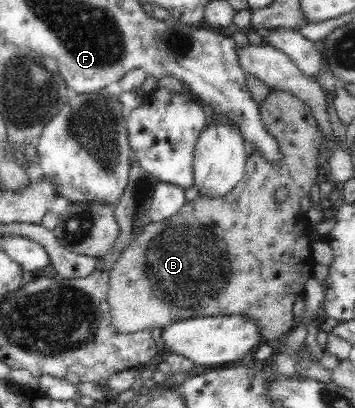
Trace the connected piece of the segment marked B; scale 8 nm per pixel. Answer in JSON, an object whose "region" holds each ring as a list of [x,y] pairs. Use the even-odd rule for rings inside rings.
{"region":[[[271,90],[265,100],[259,103],[260,115],[262,116],[263,125],[267,129],[267,133],[271,133],[273,139],[279,143],[281,153],[283,153],[283,164],[281,166],[273,166],[267,160],[263,160],[259,152],[255,152],[248,157],[246,163],[245,177],[237,186],[223,198],[204,198],[197,196],[190,204],[184,206],[167,220],[161,222],[151,222],[147,228],[140,232],[135,242],[132,242],[123,252],[115,268],[111,270],[109,276],[109,288],[107,290],[107,304],[109,305],[109,314],[112,318],[112,326],[120,333],[134,333],[145,329],[160,328],[171,324],[176,320],[195,318],[199,316],[221,316],[221,315],[239,315],[245,319],[251,319],[257,323],[259,327],[259,340],[282,340],[295,326],[293,320],[293,311],[291,306],[297,300],[297,296],[301,296],[304,292],[304,286],[307,280],[312,278],[312,242],[310,241],[309,228],[312,220],[311,214],[301,213],[300,202],[302,198],[310,195],[311,188],[314,186],[318,175],[318,148],[322,142],[320,129],[318,128],[317,119],[314,117],[311,107],[303,102],[299,97],[292,95],[287,91]],[[280,187],[289,187],[289,197],[285,202],[275,202],[274,194]]]}

